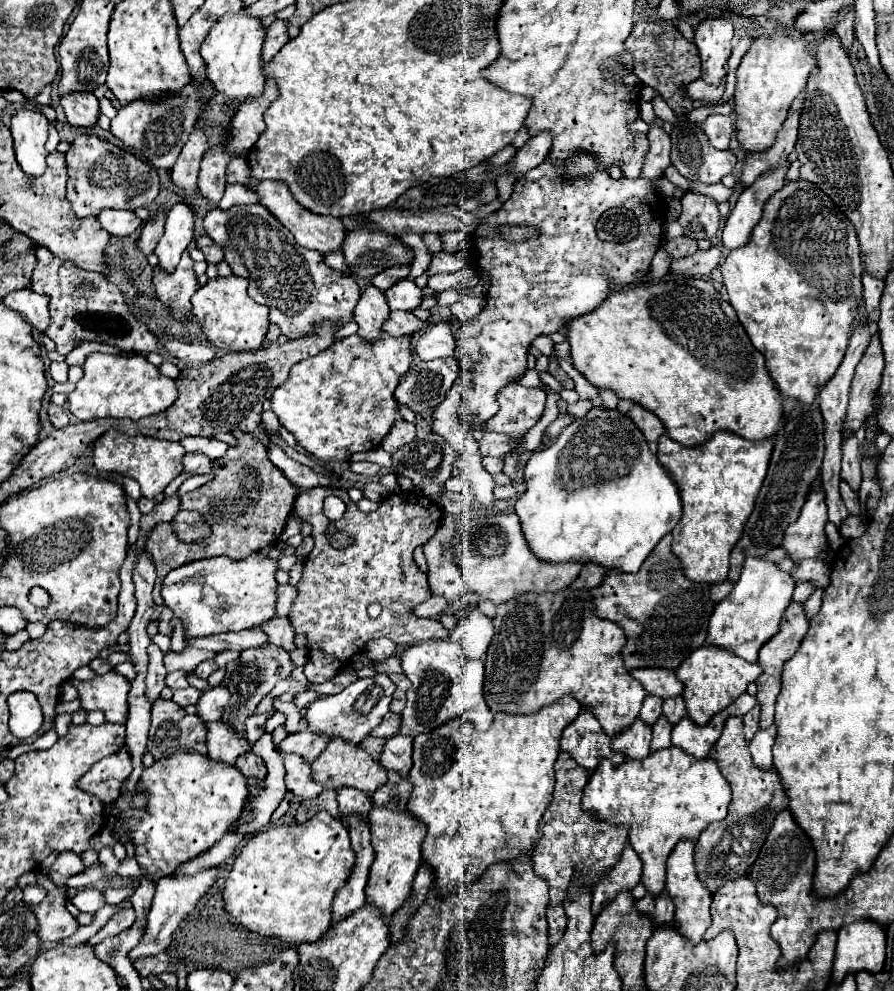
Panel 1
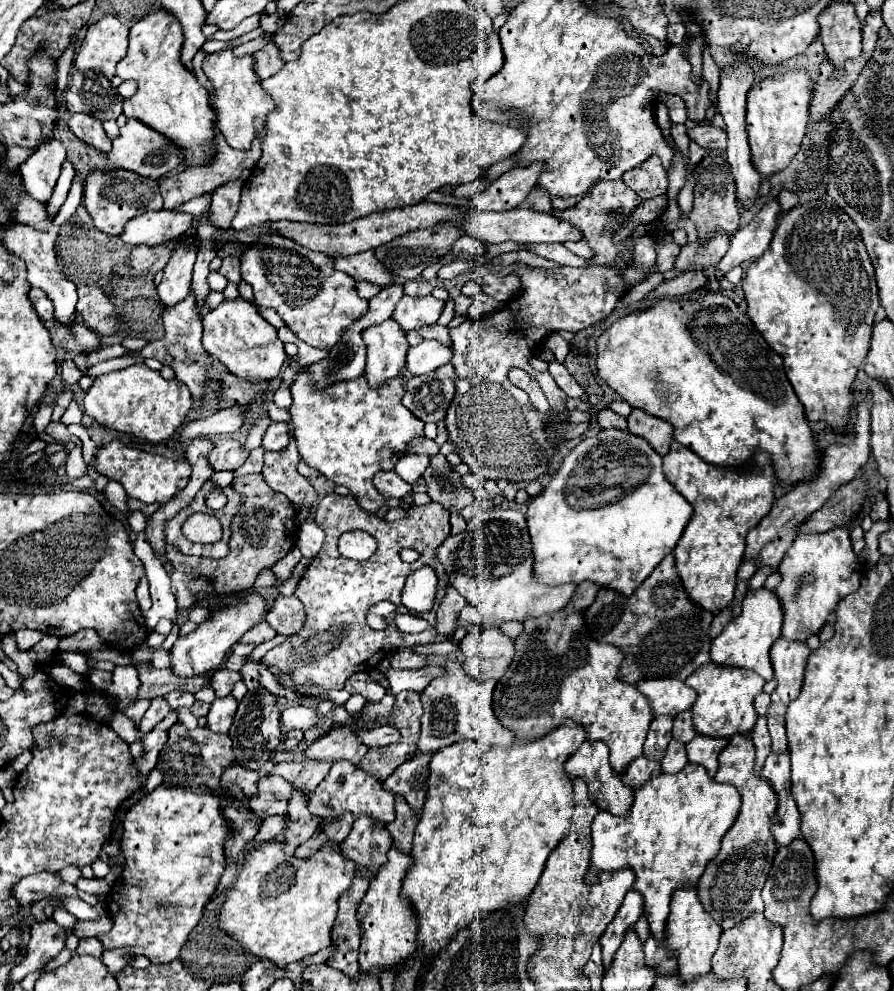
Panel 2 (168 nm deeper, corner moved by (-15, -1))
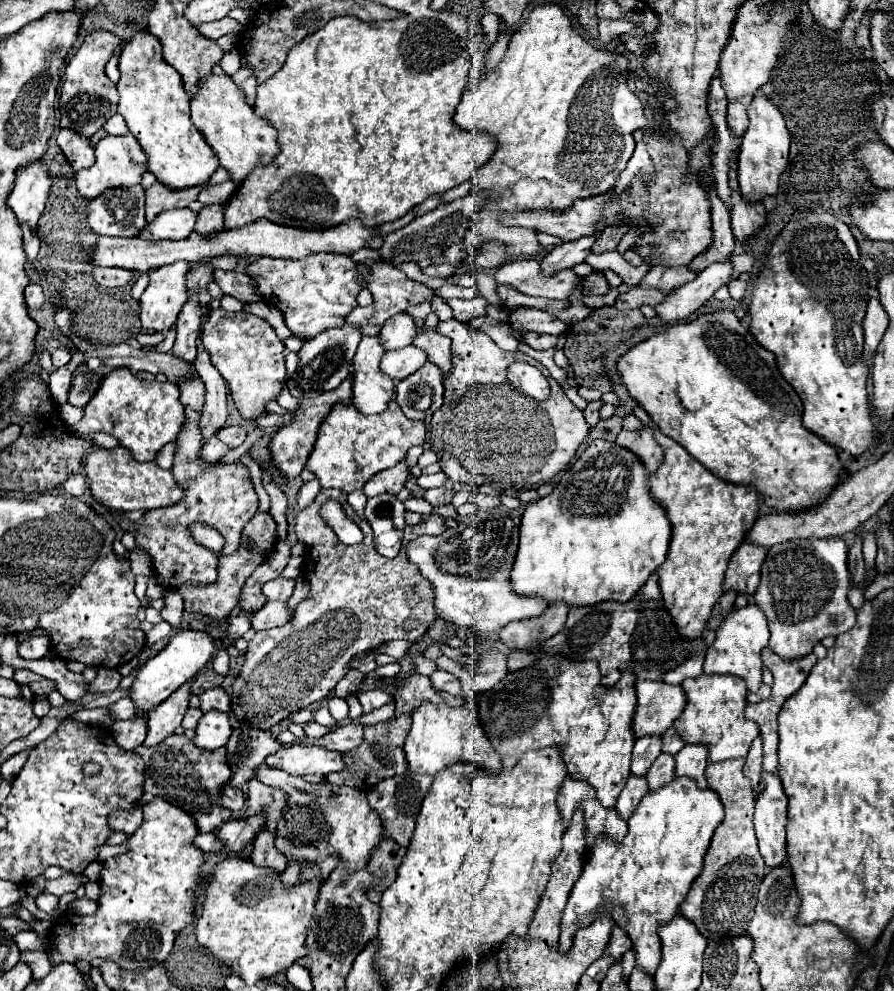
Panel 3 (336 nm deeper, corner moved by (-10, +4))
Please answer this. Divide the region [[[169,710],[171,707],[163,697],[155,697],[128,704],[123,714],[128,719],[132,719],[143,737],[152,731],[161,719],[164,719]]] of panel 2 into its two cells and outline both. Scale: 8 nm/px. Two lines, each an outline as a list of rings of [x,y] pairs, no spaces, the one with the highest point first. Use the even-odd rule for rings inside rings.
[[[155,697],[155,699],[151,699],[149,709],[144,713],[144,716],[142,716],[142,719],[140,720],[140,724],[137,726],[142,737],[152,731],[156,724],[161,719],[164,719],[169,710],[171,710],[171,707],[163,697]]]
[[[151,699],[137,700],[133,703],[128,704],[128,707],[124,709],[123,714],[128,717],[128,719],[132,719],[135,725],[138,726],[142,716],[144,716],[144,713],[146,713],[150,705]]]

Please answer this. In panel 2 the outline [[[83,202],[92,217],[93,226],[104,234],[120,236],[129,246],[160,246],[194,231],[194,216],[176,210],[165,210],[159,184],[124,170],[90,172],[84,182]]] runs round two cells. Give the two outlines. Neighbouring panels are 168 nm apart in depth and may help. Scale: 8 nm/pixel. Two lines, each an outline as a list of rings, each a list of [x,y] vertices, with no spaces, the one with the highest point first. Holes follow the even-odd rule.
[[[124,170],[90,172],[84,182],[83,202],[92,217],[93,226],[104,234],[122,235],[128,222],[147,211],[163,209],[163,199],[160,196],[159,184],[148,178]]]
[[[176,210],[147,211],[127,223],[120,236],[129,246],[160,246],[194,231],[194,216]]]

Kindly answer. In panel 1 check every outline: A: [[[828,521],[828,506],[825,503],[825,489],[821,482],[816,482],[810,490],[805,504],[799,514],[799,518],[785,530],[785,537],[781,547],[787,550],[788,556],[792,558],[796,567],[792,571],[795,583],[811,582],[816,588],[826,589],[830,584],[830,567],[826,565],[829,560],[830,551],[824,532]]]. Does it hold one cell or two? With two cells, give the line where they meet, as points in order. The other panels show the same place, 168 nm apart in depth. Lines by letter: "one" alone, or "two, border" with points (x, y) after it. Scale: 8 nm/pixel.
A: one

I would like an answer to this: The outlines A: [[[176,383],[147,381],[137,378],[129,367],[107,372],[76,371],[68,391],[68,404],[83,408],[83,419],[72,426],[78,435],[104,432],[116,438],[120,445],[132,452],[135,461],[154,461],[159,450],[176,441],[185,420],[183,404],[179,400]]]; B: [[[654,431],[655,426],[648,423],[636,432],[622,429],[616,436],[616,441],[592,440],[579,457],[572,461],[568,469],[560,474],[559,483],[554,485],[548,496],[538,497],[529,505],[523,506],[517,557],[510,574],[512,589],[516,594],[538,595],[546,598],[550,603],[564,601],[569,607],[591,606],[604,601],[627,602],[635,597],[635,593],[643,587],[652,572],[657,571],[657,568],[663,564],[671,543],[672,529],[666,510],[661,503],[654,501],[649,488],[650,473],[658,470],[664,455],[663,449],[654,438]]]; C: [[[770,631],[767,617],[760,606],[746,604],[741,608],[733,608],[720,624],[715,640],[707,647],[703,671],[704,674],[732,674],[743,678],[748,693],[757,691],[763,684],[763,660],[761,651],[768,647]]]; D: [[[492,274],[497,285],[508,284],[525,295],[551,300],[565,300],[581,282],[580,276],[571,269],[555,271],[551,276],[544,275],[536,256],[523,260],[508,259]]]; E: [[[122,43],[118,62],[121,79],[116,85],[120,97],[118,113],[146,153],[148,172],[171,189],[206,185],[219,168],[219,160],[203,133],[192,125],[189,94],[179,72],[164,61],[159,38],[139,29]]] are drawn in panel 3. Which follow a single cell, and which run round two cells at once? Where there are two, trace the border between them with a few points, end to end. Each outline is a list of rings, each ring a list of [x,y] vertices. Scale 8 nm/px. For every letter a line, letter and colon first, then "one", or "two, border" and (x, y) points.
A: two, border (105, 372), (94, 394), (83, 408)
B: two, border (615, 441), (630, 449), (640, 459), (649, 473)
C: one
D: one
E: one

